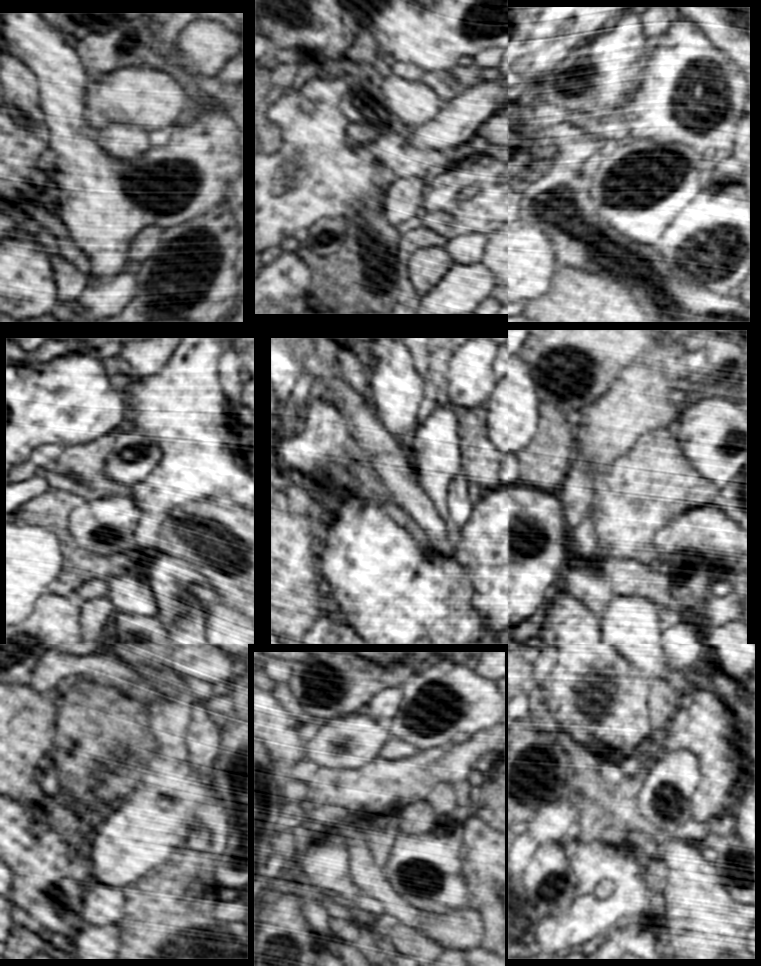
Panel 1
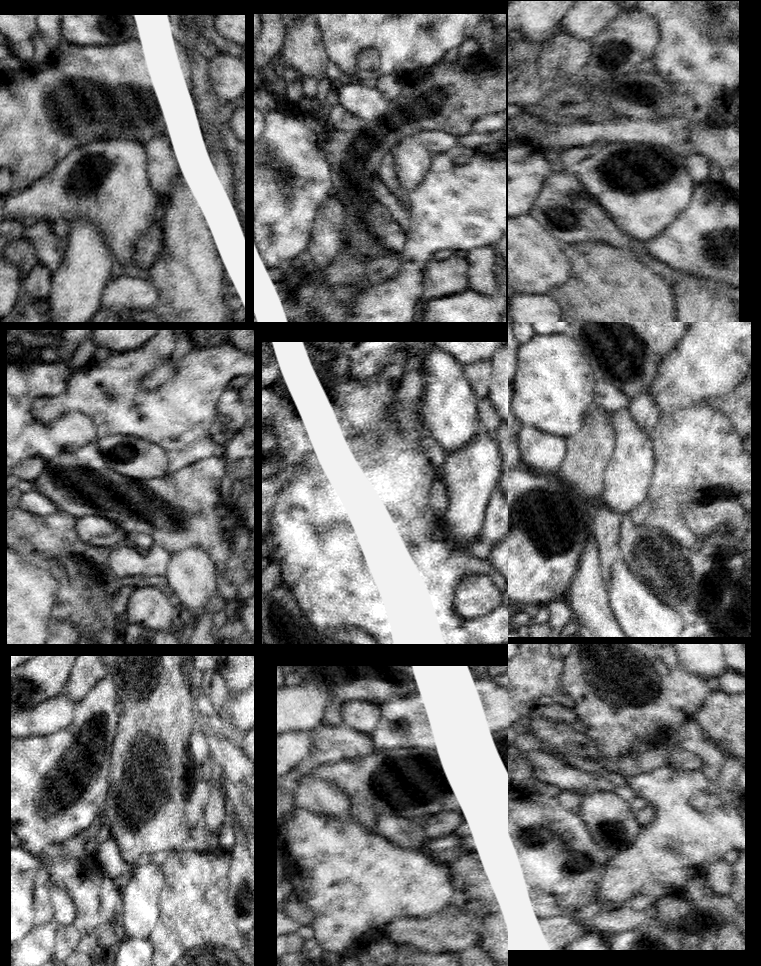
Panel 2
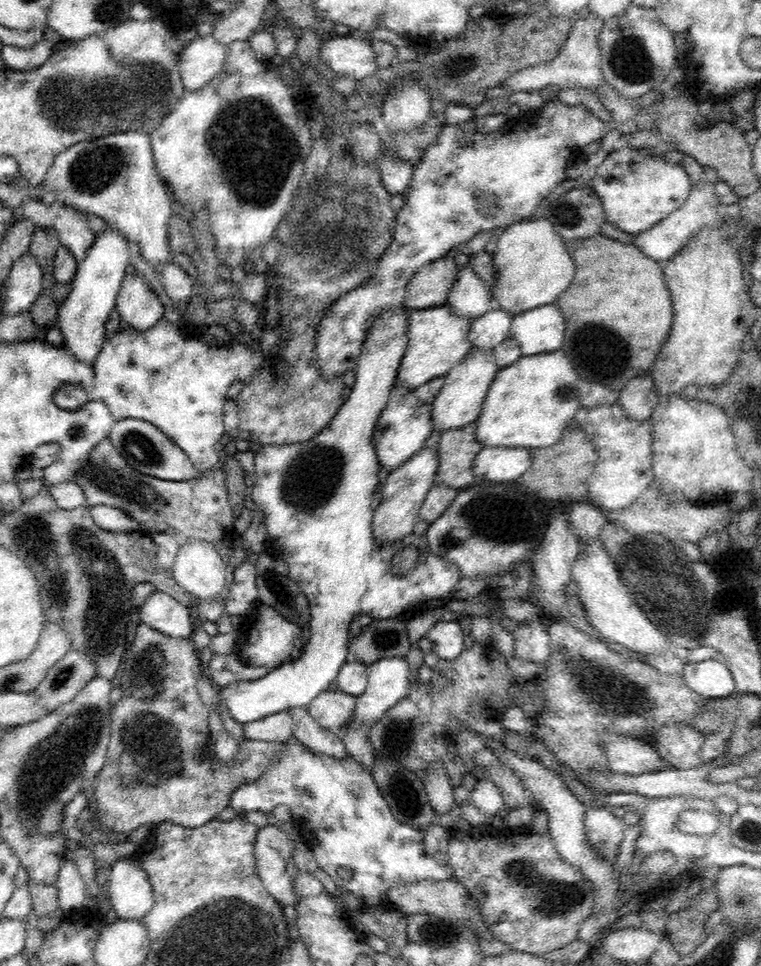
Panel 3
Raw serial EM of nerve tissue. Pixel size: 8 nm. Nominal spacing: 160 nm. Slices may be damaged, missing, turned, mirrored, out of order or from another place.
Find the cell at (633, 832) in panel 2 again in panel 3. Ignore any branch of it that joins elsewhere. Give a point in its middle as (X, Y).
(605, 830)

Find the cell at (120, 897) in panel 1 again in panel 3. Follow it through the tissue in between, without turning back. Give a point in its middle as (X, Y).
(122, 947)

